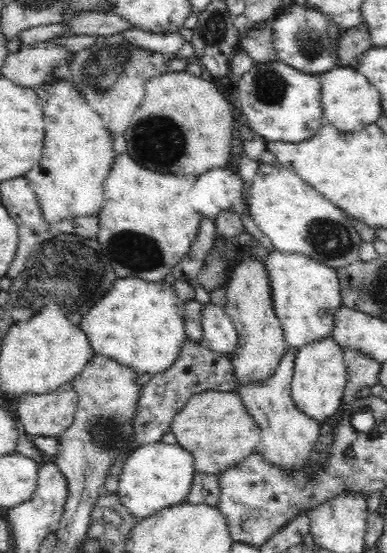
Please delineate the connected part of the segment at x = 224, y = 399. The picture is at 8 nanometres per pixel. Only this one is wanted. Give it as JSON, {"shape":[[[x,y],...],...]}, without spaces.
{"shape":[[[208,391],[192,396],[184,408],[174,415],[171,432],[180,446],[192,453],[195,472],[202,474],[220,475],[227,468],[236,466],[241,460],[244,460],[244,457],[255,452],[255,446],[261,439],[261,428],[252,420],[241,396],[236,391]]]}

